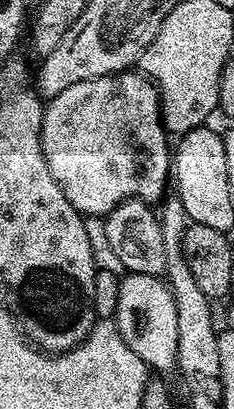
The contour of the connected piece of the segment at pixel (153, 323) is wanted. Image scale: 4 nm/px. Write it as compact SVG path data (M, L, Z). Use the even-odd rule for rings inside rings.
M125 273L120 280L117 308L112 320L121 339L127 341L131 353L135 353L135 357L139 357L154 372L176 372L179 328L175 297L169 284L164 278L143 273Z

